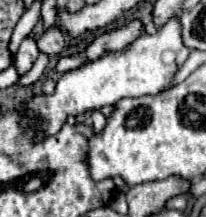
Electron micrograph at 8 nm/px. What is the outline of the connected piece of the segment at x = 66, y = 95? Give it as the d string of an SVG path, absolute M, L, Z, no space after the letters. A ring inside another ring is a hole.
M172 18L154 36L146 34L136 42L128 44L124 50L110 52L96 62L62 74L52 94L32 96L18 108L22 112L20 126L24 130L34 128L34 142L42 142L44 138L56 134L68 116L80 116L102 106L112 106L120 98L158 94L170 84L172 76L182 68L188 54L190 50L182 44L180 38L180 24L176 22L176 18ZM26 112L34 112L34 116L26 116ZM36 124L40 128L36 128Z

